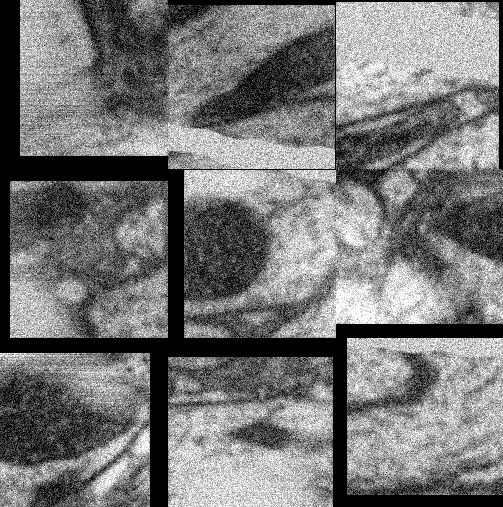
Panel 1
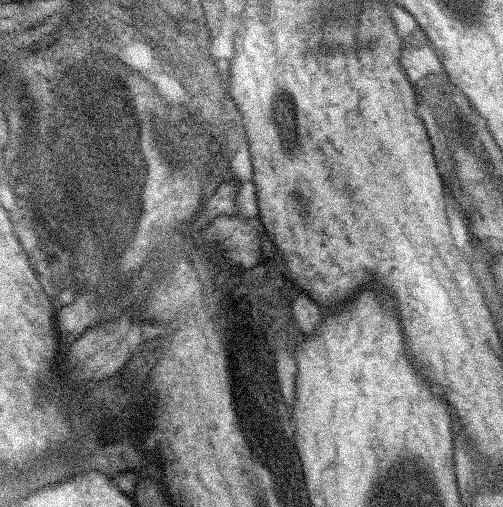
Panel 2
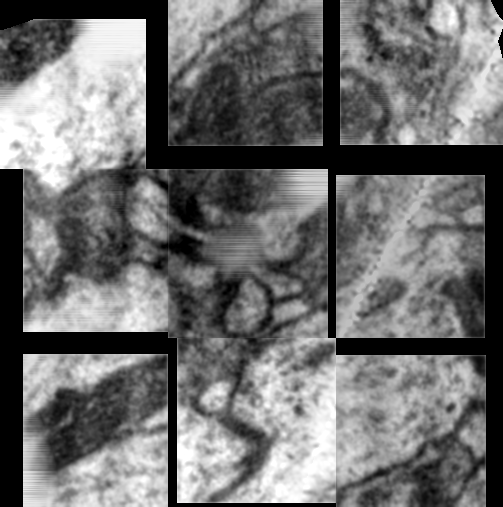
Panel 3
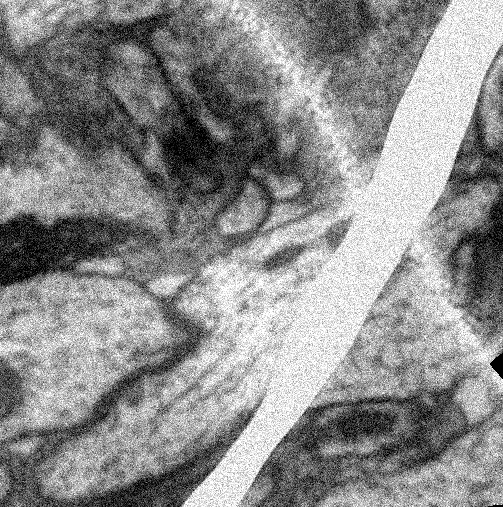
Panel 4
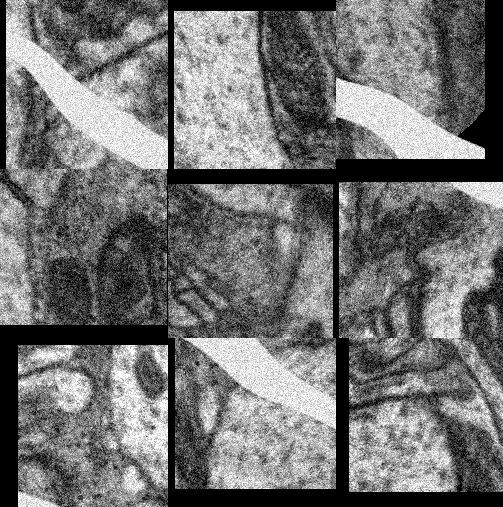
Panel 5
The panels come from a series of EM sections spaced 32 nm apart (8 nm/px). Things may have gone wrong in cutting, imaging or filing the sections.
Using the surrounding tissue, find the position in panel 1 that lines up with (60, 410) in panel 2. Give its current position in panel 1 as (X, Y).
(163, 42)

